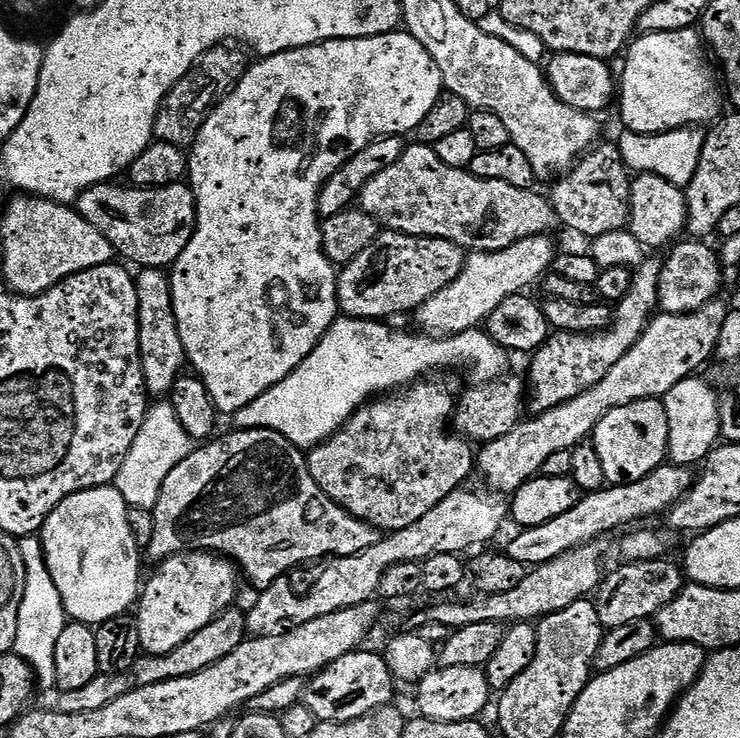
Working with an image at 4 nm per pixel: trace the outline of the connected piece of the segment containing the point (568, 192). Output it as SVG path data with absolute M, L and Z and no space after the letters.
M597 143L580 157L571 171L551 185L550 199L557 221L587 238L627 229L631 218L632 183L628 163L622 158L619 147L615 143Z

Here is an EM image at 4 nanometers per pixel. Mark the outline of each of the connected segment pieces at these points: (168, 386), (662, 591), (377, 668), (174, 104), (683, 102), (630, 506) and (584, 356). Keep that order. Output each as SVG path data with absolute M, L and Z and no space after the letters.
M145 268L139 275L135 277L135 282L138 290L140 357L144 385L153 397L164 398L171 393L176 380L186 368L182 338L178 338L178 322L174 318L172 282L169 273L158 268Z
M671 559L643 560L642 562L624 562L621 568L616 568L603 577L598 591L594 596L594 603L598 610L598 618L604 623L605 629L626 626L630 622L652 620L662 606L674 602L674 598L683 590L686 583L686 573L679 563L671 564Z
M357 650L338 658L307 681L302 702L316 715L317 721L350 722L354 718L362 718L362 714L370 714L393 703L394 677L388 663L379 651L364 651Z
M240 46L211 48L202 54L198 63L172 87L170 94L166 94L156 115L155 139L162 143L172 143L183 150L191 149L212 109L235 88L236 83L248 71L250 59L247 54Z
M696 28L678 30L674 34L637 35L627 49L627 56L624 76L622 72L618 80L618 108L620 104L620 116L624 119L623 127L627 131L643 136L657 136L660 132L673 132L676 128L711 125L721 115L722 84L701 33Z
M665 462L646 474L646 478L638 478L638 482L614 484L597 492L581 495L580 501L566 510L566 514L558 514L558 518L550 518L550 522L542 522L542 526L517 531L517 536L506 547L506 555L525 566L537 566L593 540L604 538L607 532L619 533L629 526L651 521L648 520L651 516L663 517L692 488L693 479L691 467Z
M645 258L632 273L629 293L615 305L614 327L590 334L570 334L553 331L537 352L531 353L532 365L526 371L526 408L529 413L554 410L578 394L586 394L590 386L602 382L610 369L618 363L618 358L638 342L638 338L648 326L660 303L660 275L664 260Z

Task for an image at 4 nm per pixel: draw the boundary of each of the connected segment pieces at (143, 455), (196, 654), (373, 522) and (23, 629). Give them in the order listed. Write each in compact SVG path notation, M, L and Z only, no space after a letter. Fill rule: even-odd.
M153 403L142 422L142 430L138 430L138 438L134 438L134 446L130 446L130 454L126 454L126 462L122 462L122 470L118 470L114 487L122 494L129 508L153 509L158 502L162 482L166 482L166 474L170 474L170 470L174 470L174 466L178 466L178 462L193 451L194 441L182 428L172 403Z
M236 606L229 607L219 616L215 616L210 622L210 626L198 630L198 634L194 634L194 638L186 638L186 642L182 642L182 646L170 650L170 654L139 655L130 675L139 686L154 686L158 682L170 682L174 678L186 678L190 674L198 674L198 670L206 670L206 666L210 666L214 662L226 658L226 654L238 650L238 646L248 635L248 621L245 613L239 612Z
M424 378L373 399L355 412L332 437L307 453L308 469L320 489L342 506L342 510L381 533L391 534L414 526L418 518L426 518L429 510L434 510L442 498L462 487L467 481L464 479L474 472L473 445L450 427L457 397L454 394L452 397L450 385L436 379L440 378Z
M21 536L18 543L22 550L22 562L26 566L26 590L22 606L18 606L18 634L14 652L32 668L35 683L39 687L41 684L42 687L52 690L56 688L54 646L58 646L58 637L66 623L62 594L58 594L58 586L54 586L54 578L50 578L41 537Z

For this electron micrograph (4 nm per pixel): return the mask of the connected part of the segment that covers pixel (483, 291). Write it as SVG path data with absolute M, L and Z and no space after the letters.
M548 234L531 236L514 242L514 246L506 246L506 250L471 253L465 259L462 274L458 274L446 290L438 290L438 294L418 310L419 327L433 336L457 336L460 332L479 329L506 298L527 293L528 287L553 267L558 248L552 245L552 238Z

